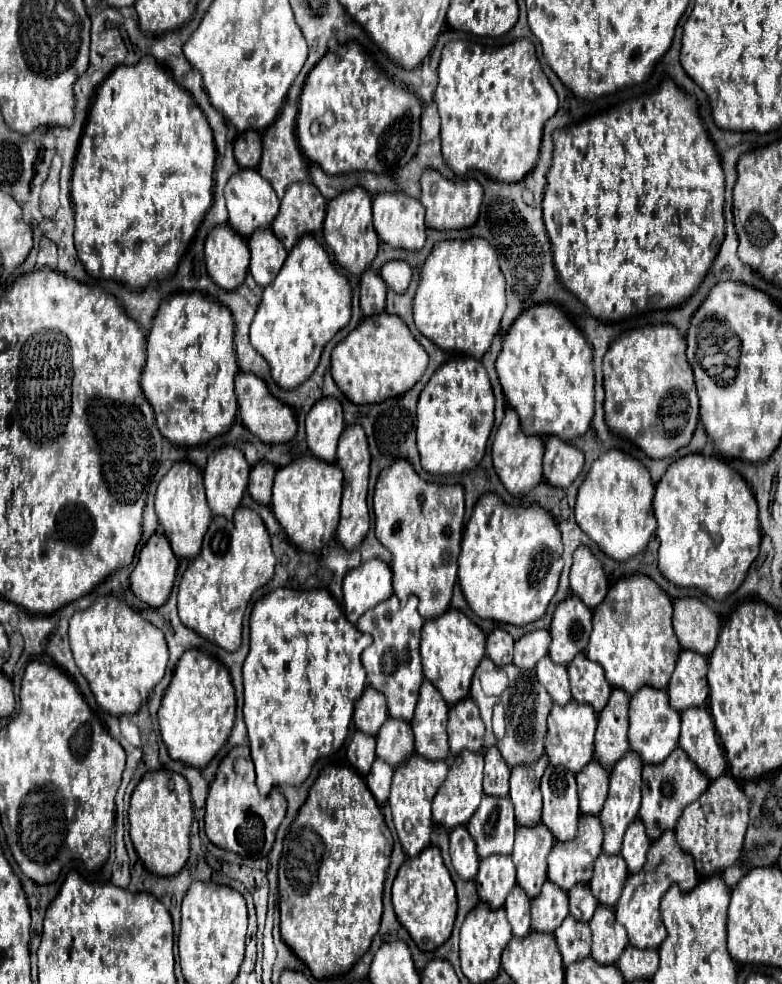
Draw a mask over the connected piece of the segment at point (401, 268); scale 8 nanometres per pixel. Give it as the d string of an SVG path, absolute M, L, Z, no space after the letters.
M387 261L381 267L381 277L395 293L405 293L411 283L411 267L405 261Z

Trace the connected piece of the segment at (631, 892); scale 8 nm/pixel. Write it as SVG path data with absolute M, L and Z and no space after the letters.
M667 831L661 839L653 841L651 849L647 851L647 863L639 873L633 873L627 877L621 899L615 905L615 915L617 921L627 929L629 943L633 947L641 949L659 949L663 939L667 937L665 925L661 921L661 911L659 911L659 899L665 895L665 891L677 883L681 891L691 891L699 881L699 875L693 865L691 853L683 851L677 841L675 833Z

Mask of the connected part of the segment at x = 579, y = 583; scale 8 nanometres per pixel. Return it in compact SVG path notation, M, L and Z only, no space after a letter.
M579 547L575 551L569 581L571 581L571 591L591 609L595 609L605 599L609 589L603 565L587 547Z

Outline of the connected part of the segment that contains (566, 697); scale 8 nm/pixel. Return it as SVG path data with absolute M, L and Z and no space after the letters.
M543 657L537 667L537 679L539 683L549 691L551 699L557 705L567 705L571 701L571 691L569 691L569 675L565 665L553 663L549 657Z

